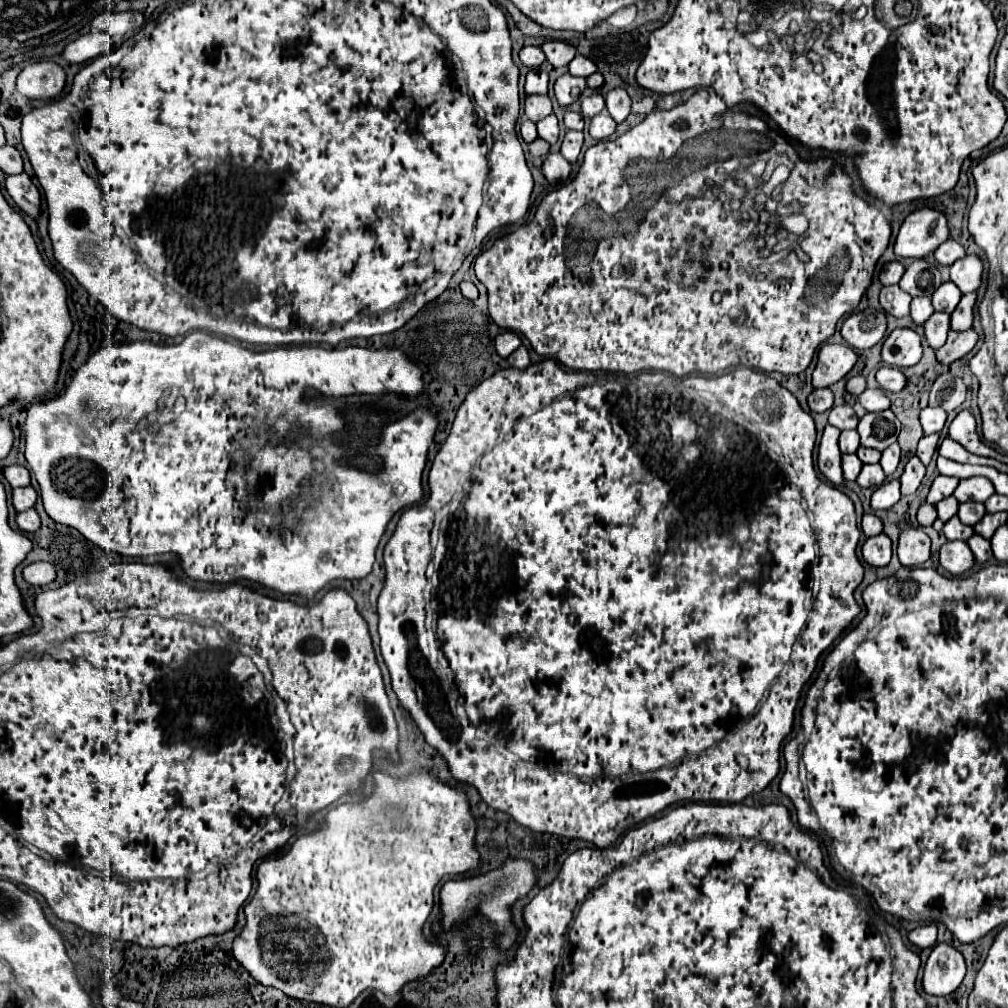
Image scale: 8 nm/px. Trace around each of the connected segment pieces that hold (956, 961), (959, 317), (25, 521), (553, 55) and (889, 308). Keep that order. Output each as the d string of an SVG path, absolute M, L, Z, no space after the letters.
M937 943L927 959L921 987L929 995L949 995L953 993L965 977L963 955L947 943Z
M967 293L967 295L961 297L957 309L951 313L951 329L953 331L965 331L965 329L971 327L975 299L977 299L975 293Z
M29 509L29 511L23 511L23 513L17 513L17 527L21 531L27 531L27 533L33 533L39 529L41 521L39 521L39 515L35 509Z
M547 41L541 45L541 49L553 67L565 67L577 55L575 47L563 41Z
M889 285L883 287L879 293L879 301L881 307L885 309L885 313L893 315L893 317L905 317L909 315L909 303L911 303L911 295L901 291L899 285Z

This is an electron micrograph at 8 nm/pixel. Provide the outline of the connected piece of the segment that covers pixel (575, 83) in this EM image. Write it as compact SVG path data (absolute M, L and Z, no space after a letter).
M565 73L555 81L555 97L561 107L569 107L571 103L575 103L579 99L579 95L583 93L585 87L587 87L585 79Z

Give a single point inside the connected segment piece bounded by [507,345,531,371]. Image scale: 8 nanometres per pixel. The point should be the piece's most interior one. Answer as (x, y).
(520, 359)

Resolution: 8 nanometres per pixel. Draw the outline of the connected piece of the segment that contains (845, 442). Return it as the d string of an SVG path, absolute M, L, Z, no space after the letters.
M841 431L841 437L839 437L841 453L855 453L857 447L859 447L857 431Z

